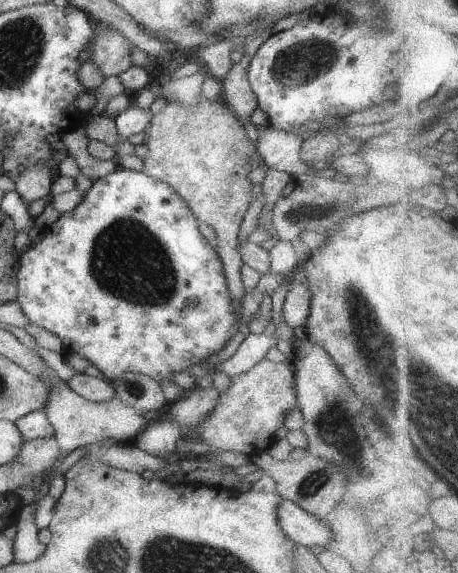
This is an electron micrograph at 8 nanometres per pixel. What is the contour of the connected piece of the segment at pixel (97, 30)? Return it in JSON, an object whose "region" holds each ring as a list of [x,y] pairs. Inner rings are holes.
{"region":[[[93,20],[92,23],[94,37],[87,49],[92,46],[93,51],[87,61],[94,63],[105,77],[118,76],[131,66],[129,54],[133,45],[111,26]]]}

